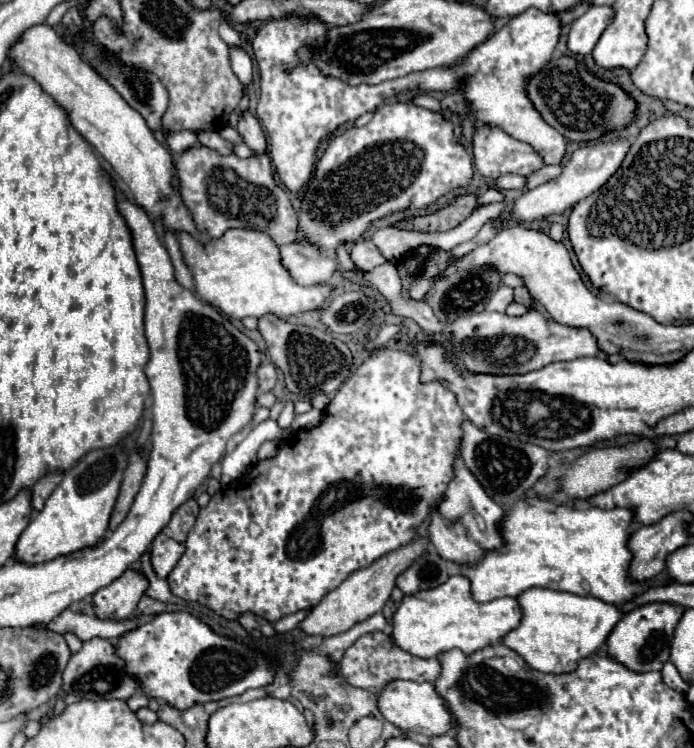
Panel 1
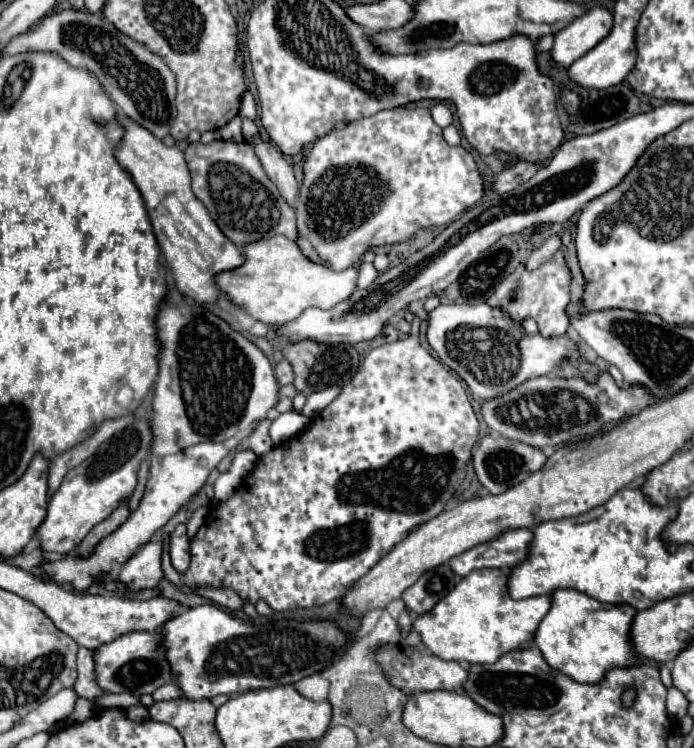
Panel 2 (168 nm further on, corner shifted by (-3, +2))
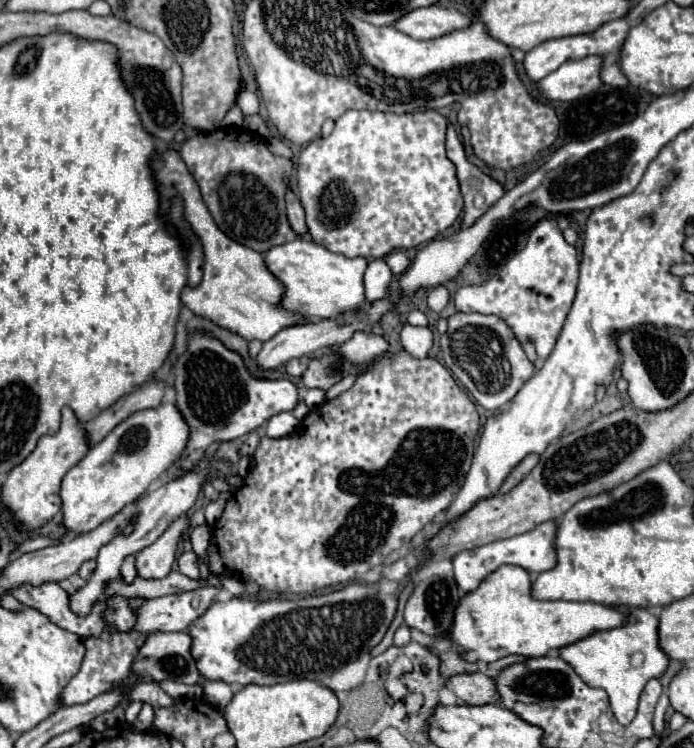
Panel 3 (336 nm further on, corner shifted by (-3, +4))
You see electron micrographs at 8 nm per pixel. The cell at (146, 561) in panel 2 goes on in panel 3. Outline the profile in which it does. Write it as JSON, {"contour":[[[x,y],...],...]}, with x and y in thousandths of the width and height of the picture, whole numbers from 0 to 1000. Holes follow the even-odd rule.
{"contour":[[[267,690],[255,693],[218,730],[206,733],[195,743],[197,770],[203,773],[238,773],[246,765],[255,725],[269,709],[272,695]]]}

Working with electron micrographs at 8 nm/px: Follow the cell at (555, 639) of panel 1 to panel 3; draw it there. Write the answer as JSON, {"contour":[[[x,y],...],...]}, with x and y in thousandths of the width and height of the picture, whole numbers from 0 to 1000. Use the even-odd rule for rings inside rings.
{"contour":[[[883,810],[883,813],[892,813],[903,824],[898,837],[880,842],[860,842],[840,856],[817,861],[805,866],[805,880],[811,880],[846,917],[869,920],[878,928],[886,960],[895,968],[906,968],[915,960],[927,917],[938,906],[950,906],[958,898],[964,880],[947,861],[944,821],[938,821],[929,813],[903,813],[903,810]]]}

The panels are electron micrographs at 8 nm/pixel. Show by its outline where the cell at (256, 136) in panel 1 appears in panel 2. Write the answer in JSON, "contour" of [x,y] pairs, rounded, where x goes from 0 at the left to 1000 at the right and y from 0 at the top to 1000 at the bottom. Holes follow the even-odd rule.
{"contour":[[[376,184],[367,187],[365,195],[367,195],[367,203],[373,206],[373,214],[376,214],[388,241],[399,249],[399,254],[414,267],[414,273],[422,275],[425,265],[428,265],[428,257],[431,257],[431,249],[428,249],[428,241],[422,235],[419,217],[408,209],[405,201],[399,201],[396,193],[388,193]]]}

